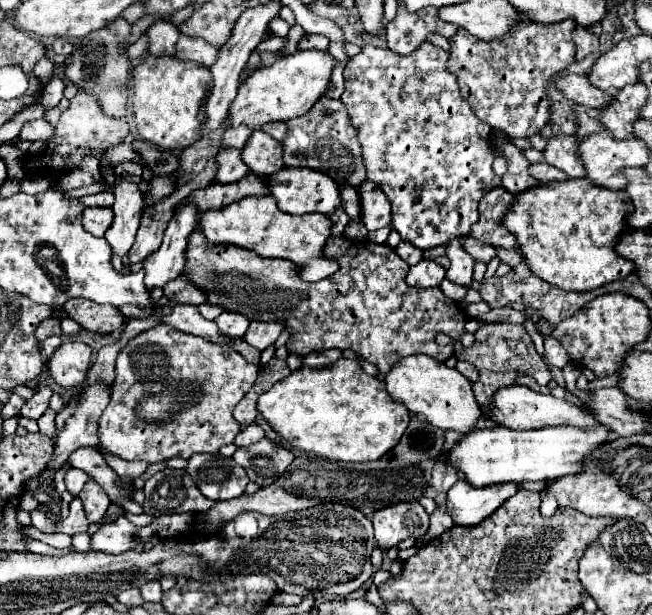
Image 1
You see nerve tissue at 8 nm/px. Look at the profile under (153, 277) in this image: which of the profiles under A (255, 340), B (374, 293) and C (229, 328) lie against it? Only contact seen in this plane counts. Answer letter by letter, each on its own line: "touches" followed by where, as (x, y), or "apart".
A: apart
B: touches (186, 249)
C: apart

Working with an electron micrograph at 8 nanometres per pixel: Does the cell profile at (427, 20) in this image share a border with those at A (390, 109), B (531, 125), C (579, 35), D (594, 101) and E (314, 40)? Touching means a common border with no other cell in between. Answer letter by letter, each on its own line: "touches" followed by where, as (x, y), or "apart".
A: touches (404, 54)
B: touches (454, 33)
C: apart
D: apart
E: apart

